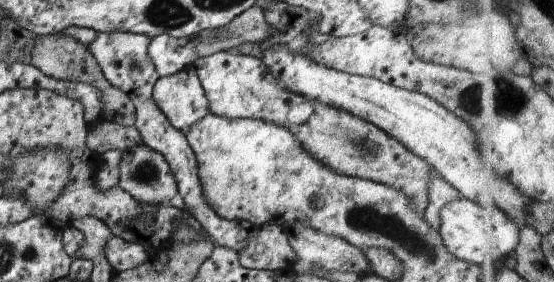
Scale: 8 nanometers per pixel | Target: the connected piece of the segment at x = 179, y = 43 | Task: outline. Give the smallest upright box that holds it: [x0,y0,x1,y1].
[147,34,199,77]

